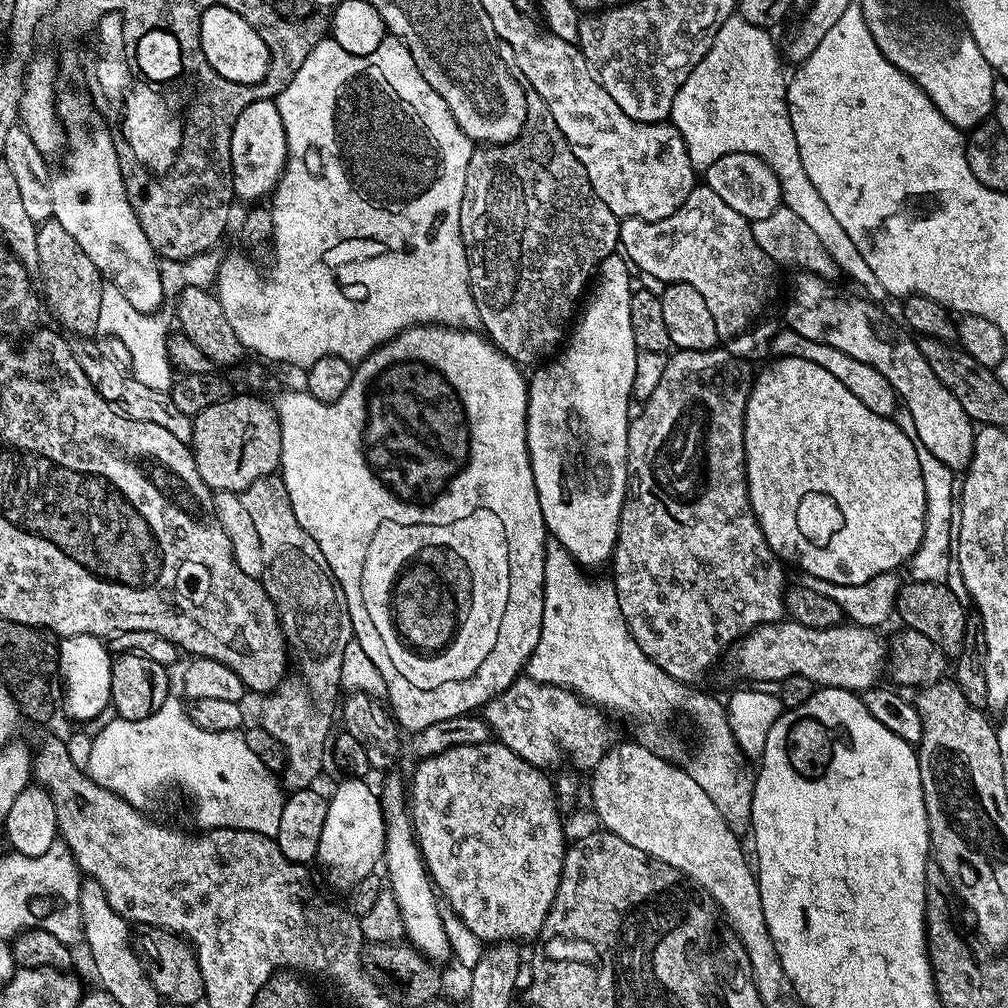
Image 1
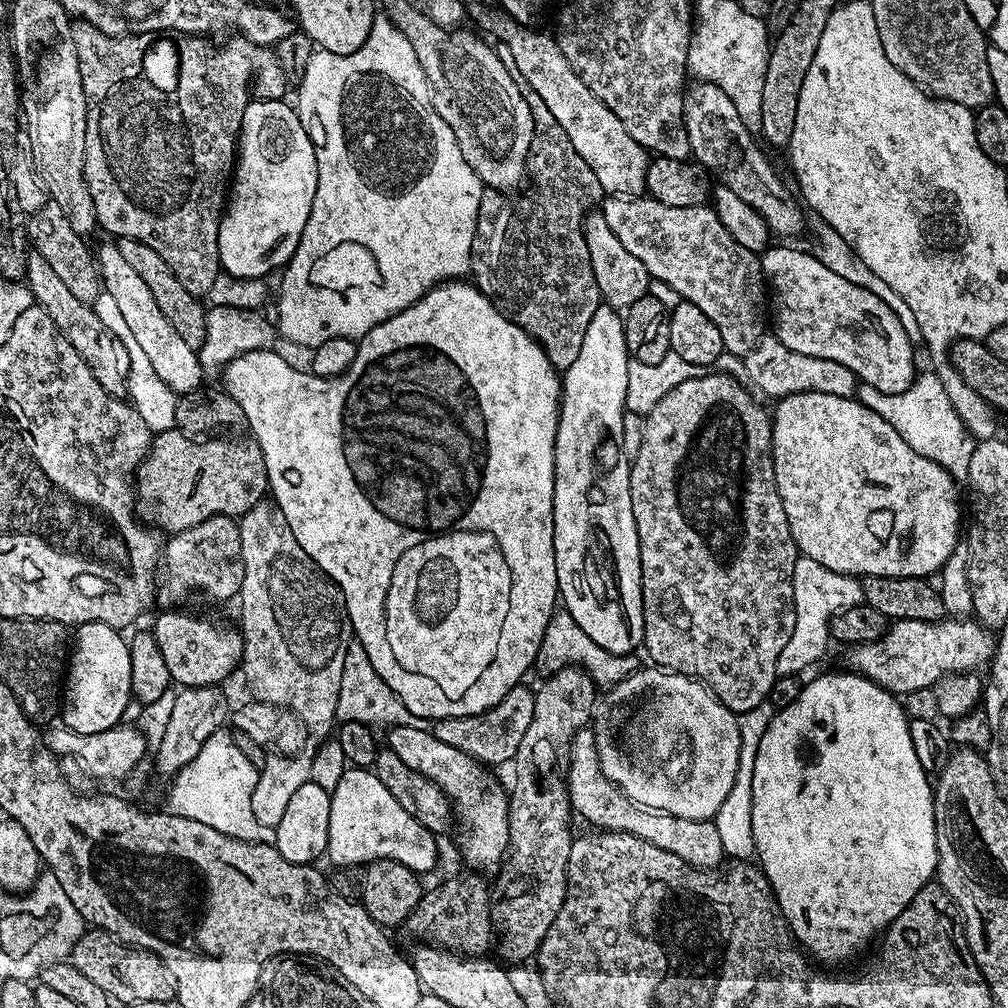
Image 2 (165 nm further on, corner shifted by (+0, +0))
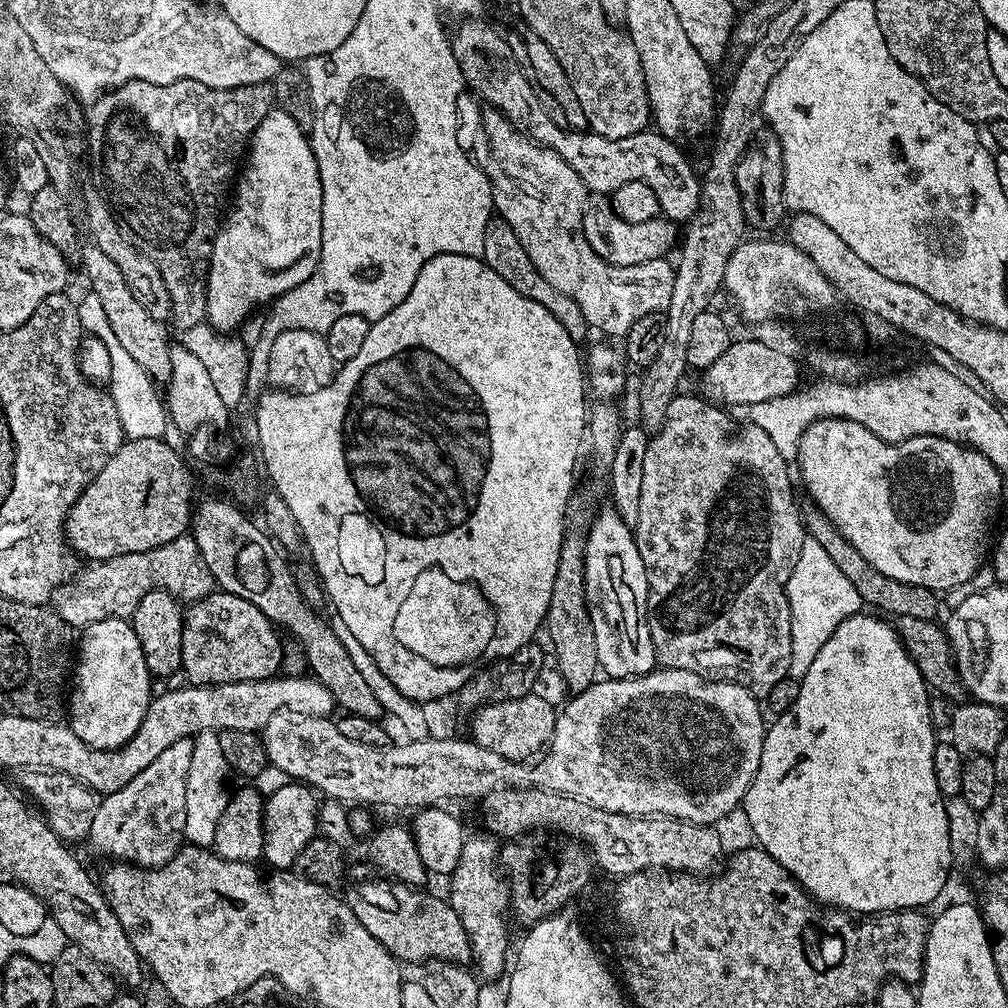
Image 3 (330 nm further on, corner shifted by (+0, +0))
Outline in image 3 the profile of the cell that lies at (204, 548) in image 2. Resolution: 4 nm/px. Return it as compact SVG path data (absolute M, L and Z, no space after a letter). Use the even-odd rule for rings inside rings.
M190 534L174 538L174 542L166 542L157 548L151 548L138 554L126 554L118 558L101 560L88 566L88 569L77 571L67 584L61 584L52 594L51 607L72 628L83 630L89 628L94 622L102 622L110 618L128 620L138 610L138 602L146 594L155 591L168 592L181 602L193 602L210 595L214 591L214 581L202 554Z

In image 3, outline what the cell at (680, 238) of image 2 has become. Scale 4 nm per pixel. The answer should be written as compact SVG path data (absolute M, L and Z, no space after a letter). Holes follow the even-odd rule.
M604 194L597 195L584 210L584 238L592 251L601 256L607 264L634 266L667 257L669 255L667 252L672 247L675 249L678 244L676 228L677 225L667 218L646 222L624 221L615 215L611 199Z

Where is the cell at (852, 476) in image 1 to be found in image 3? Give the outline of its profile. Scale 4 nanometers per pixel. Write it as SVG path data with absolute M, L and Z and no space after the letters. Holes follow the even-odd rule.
M826 418L815 420L806 429L800 439L800 445L794 457L795 463L800 463L800 476L804 479L804 488L808 496L817 504L818 512L825 515L840 532L842 538L850 542L858 554L866 558L866 562L874 570L881 571L887 578L897 579L898 582L921 584L937 594L947 593L954 586L962 586L985 563L990 552L990 536L988 540L988 523L996 516L1000 508L1000 495L1004 492L1004 480L1001 469L992 464L990 458L971 447L956 444L946 438L934 436L916 436L899 444L889 444L878 438L866 426L862 426L853 420L842 418Z

